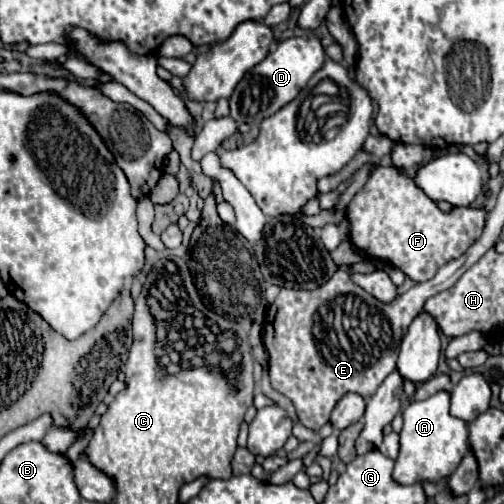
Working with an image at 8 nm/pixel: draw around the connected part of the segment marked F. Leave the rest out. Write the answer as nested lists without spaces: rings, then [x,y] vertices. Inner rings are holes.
[[[375,165],[369,171],[369,179],[363,189],[351,199],[347,207],[347,219],[351,225],[349,239],[363,253],[365,259],[369,257],[375,261],[387,261],[393,267],[401,269],[415,283],[423,283],[435,277],[439,267],[443,267],[445,263],[459,259],[481,237],[487,221],[487,211],[481,207],[455,207],[451,211],[443,211],[413,183],[411,177],[403,175],[395,167]]]

